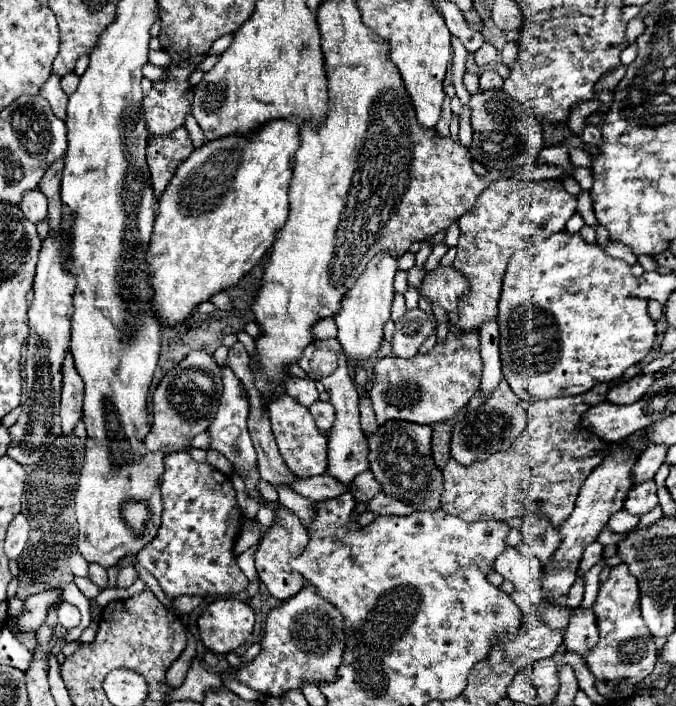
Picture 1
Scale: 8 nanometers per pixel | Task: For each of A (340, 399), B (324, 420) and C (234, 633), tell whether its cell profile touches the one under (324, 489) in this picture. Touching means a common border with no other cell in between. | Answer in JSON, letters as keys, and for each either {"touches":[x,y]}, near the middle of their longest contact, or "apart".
{"A":{"touches":[337,479]},"B":"apart","C":"apart"}

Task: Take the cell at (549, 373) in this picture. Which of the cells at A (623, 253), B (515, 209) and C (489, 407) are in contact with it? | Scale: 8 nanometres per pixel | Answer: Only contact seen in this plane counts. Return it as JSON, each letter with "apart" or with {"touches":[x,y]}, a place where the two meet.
{"A":{"touches":[616,257]},"B":{"touches":[502,285]},"C":{"touches":[513,391]}}

